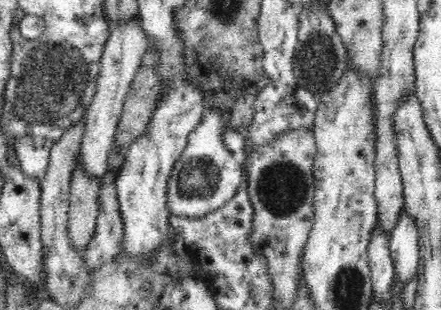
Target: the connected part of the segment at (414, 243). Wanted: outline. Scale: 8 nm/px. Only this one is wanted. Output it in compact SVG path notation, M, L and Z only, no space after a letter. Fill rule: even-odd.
M406 209L400 211L389 240L389 249L395 266L395 276L404 283L413 279L420 266L420 241L418 227Z

